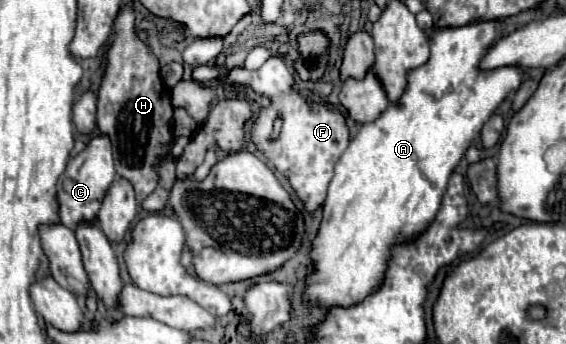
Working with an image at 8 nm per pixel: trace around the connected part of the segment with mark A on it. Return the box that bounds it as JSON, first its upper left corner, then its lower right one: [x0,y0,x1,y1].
[307,19,525,305]

